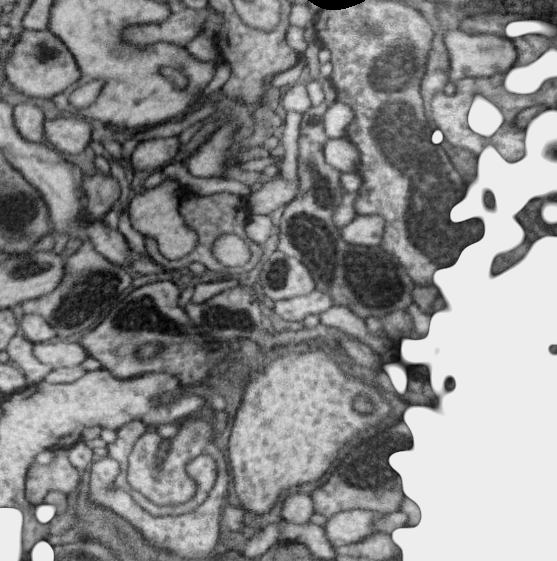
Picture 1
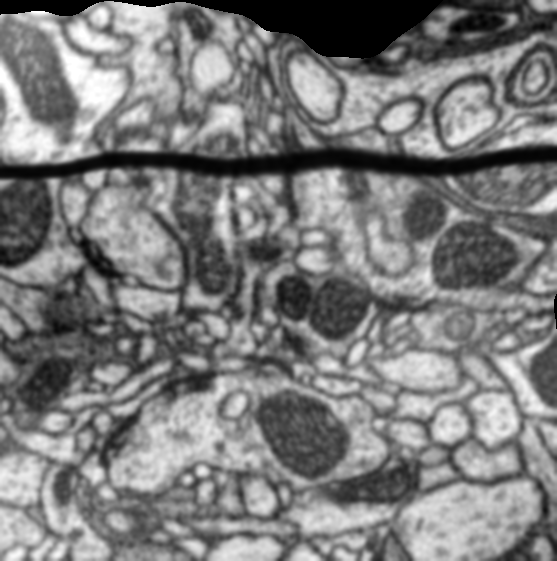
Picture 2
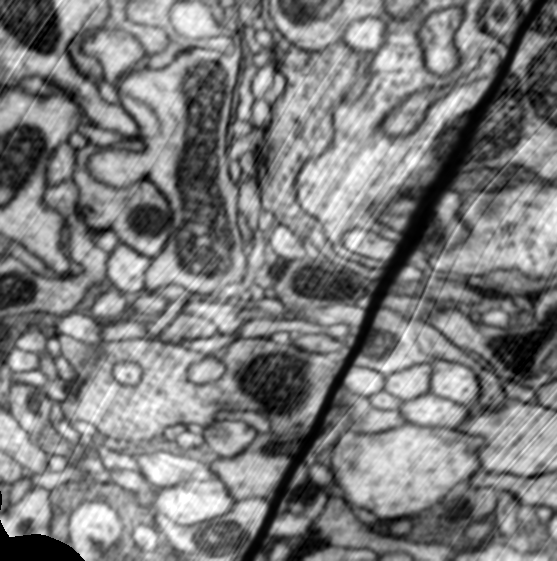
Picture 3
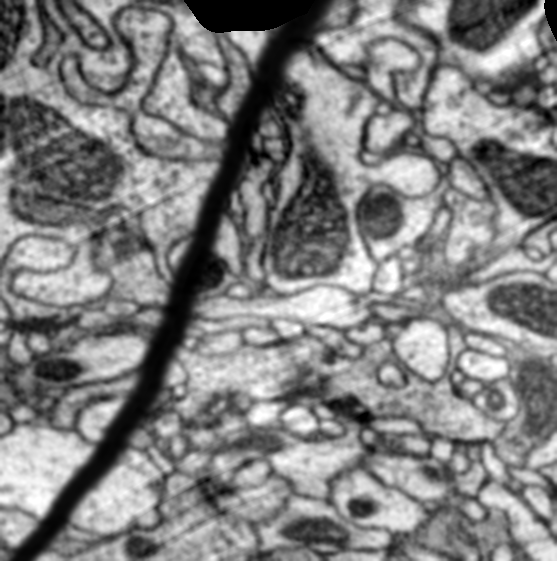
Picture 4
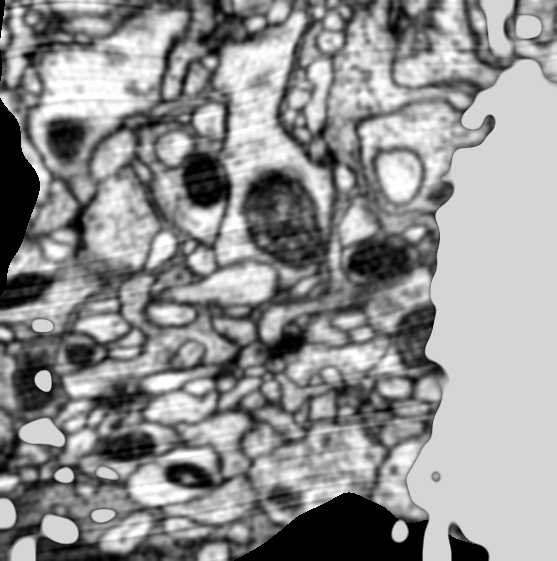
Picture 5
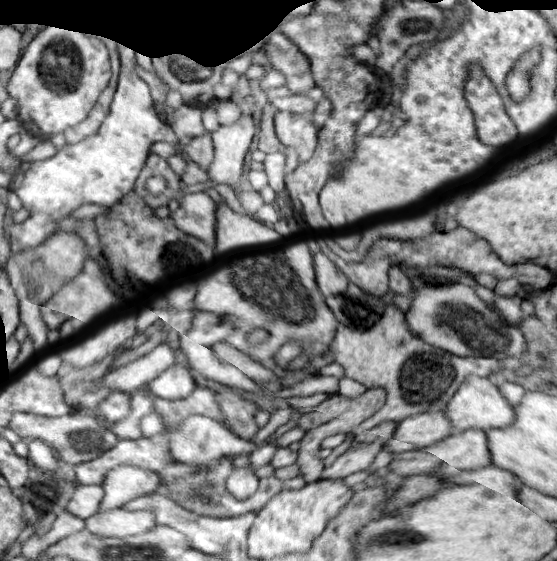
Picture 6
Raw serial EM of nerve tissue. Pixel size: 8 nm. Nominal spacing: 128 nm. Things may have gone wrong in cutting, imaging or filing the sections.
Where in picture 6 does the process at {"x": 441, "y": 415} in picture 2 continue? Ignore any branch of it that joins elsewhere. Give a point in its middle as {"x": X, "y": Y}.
{"x": 427, "y": 428}

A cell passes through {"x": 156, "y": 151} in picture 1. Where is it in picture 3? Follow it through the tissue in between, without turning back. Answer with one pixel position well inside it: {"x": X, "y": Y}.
{"x": 61, "y": 165}

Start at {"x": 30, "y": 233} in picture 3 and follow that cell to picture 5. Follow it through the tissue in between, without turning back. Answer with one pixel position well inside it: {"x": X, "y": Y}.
{"x": 82, "y": 90}

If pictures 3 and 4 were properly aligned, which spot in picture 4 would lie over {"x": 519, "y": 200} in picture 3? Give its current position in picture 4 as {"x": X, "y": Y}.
{"x": 11, "y": 244}

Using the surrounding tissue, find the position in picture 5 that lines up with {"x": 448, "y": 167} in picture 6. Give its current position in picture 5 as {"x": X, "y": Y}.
{"x": 464, "y": 88}

